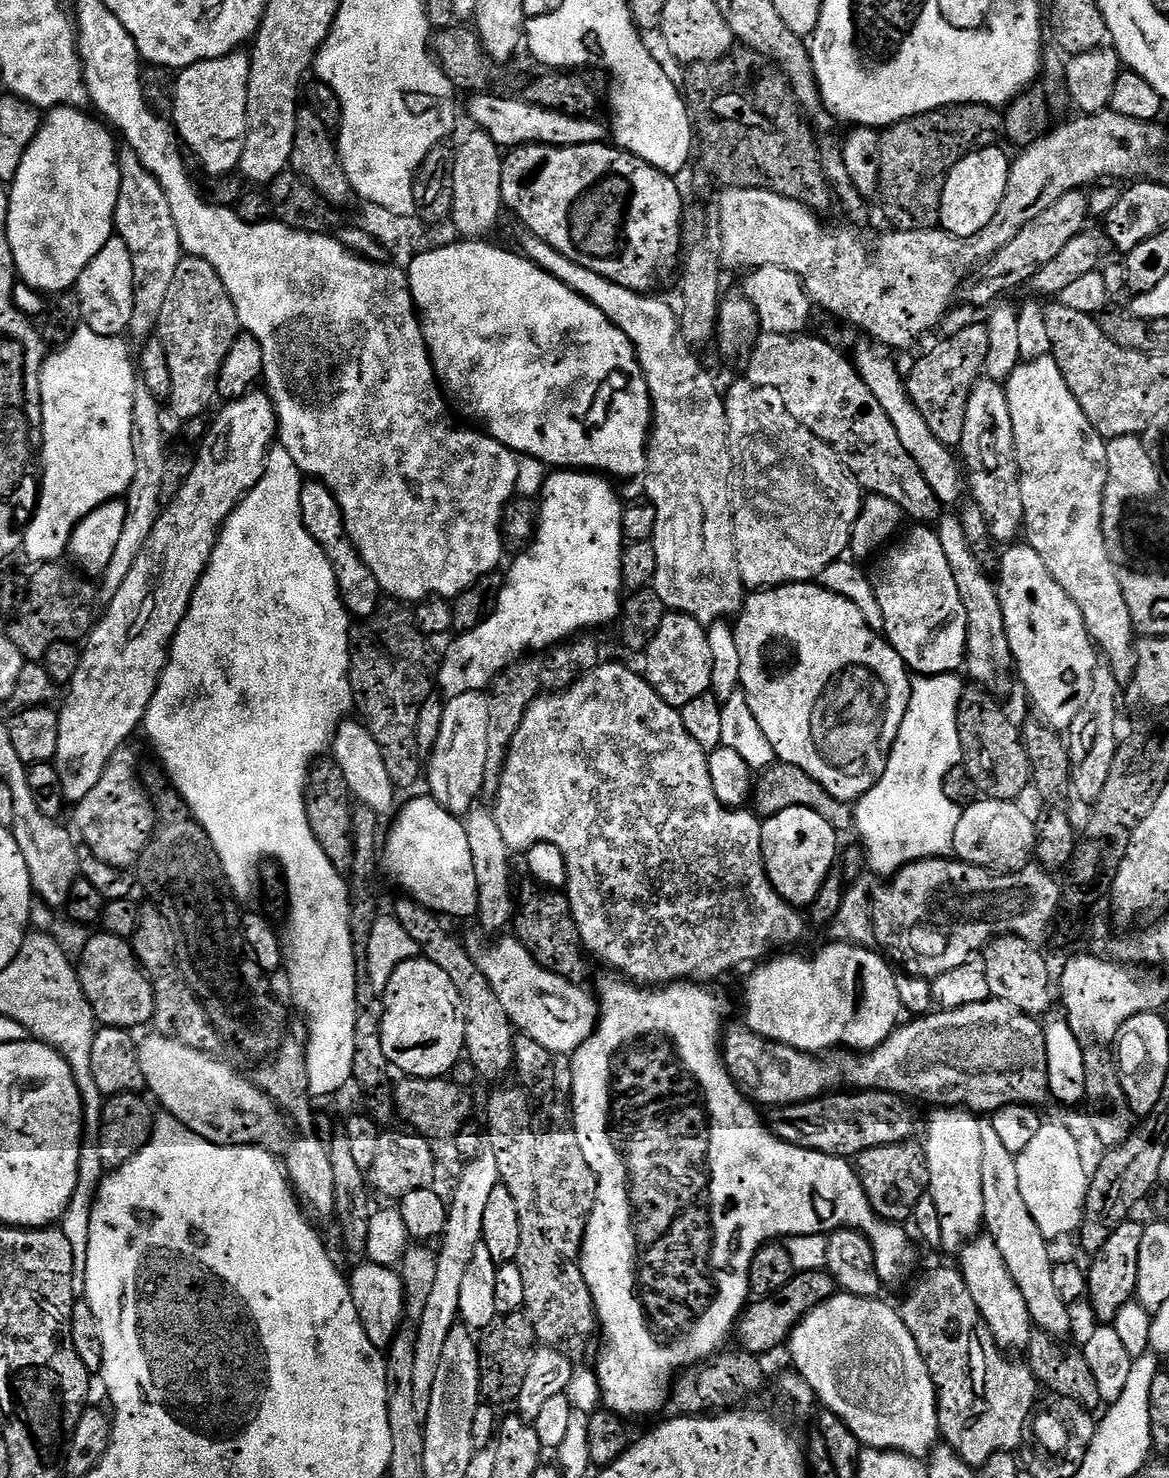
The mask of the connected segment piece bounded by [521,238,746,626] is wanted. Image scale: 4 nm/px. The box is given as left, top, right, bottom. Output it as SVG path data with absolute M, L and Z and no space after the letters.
M535 238L527 239L523 242L523 247L521 246L523 255L529 260L534 261L538 267L546 270L552 277L558 278L567 288L574 290L575 293L589 300L594 306L598 306L598 310L602 310L602 314L606 314L606 318L610 318L610 322L614 322L614 326L618 326L618 330L622 330L622 334L626 334L626 338L630 338L630 342L636 351L638 362L644 371L644 377L648 383L648 393L652 399L653 429L650 433L650 443L648 445L648 470L643 477L642 483L644 483L645 490L648 491L645 492L647 499L651 500L653 506L658 510L656 530L650 541L654 546L654 552L658 554L658 570L656 571L655 578L652 580L651 587L658 594L658 598L662 598L665 609L686 614L705 626L711 626L717 620L735 617L744 606L746 589L740 577L740 571L738 570L738 554L736 553L736 512L734 511L734 507L732 508L732 496L734 500L734 461L732 458L730 430L728 429L728 415L726 414L722 392L716 389L716 384L712 381L711 374L700 365L699 358L692 354L693 349L684 341L684 336L680 332L680 317L677 309L674 310L666 301L659 300L656 294L632 291L628 287L618 286L616 283L610 282L602 275L586 270L582 265L554 250L544 240L537 240Z

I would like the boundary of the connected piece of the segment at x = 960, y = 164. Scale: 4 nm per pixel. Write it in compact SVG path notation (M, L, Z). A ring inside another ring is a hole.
M1000 146L979 148L969 156L960 156L952 165L940 203L940 228L943 231L955 236L975 238L991 229L988 227L999 217L1000 207L1004 204L1012 169L1010 156L1002 149Z

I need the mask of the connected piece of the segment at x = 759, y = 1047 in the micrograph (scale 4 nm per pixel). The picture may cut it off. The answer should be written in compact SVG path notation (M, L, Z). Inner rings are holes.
M987 1000L986 1002L978 1002L974 1006L962 1006L961 1008L950 1008L947 1010L933 1010L927 1014L917 1015L907 1024L901 1023L896 1031L890 1034L890 1038L886 1038L886 1042L882 1042L878 1047L870 1052L857 1052L855 1050L833 1050L827 1054L813 1054L811 1052L803 1052L797 1048L791 1048L786 1044L779 1044L774 1040L767 1040L764 1036L759 1036L747 1030L739 1030L729 1037L728 1035L722 1042L722 1055L724 1065L728 1068L728 1075L740 1085L741 1089L757 1105L772 1104L771 1106L783 1106L785 1104L801 1104L807 1100L819 1100L825 1094L835 1093L837 1090L875 1090L877 1092L895 1092L896 1095L905 1098L913 1098L912 1096L921 1096L924 1100L937 1100L935 1103L940 1106L963 1106L965 1109L971 1110L973 1113L991 1114L997 1108L1005 1108L1008 1104L1030 1104L1040 1106L1045 1099L1049 1099L1048 1090L1048 1059L1046 1058L1046 1038L1044 1037L1043 1023L1035 1016L1028 1016L1024 1012L1020 1012L1014 1006L1010 1006L1001 1000Z

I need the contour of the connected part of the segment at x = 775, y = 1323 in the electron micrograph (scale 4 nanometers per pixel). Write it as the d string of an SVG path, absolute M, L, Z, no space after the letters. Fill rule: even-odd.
M827 1270L797 1271L796 1275L790 1278L790 1282L786 1282L786 1286L782 1286L770 1296L753 1299L744 1309L742 1319L738 1324L739 1347L753 1354L772 1352L783 1344L785 1347L791 1341L792 1331L803 1322L804 1317L818 1305L824 1304L831 1296L837 1295L837 1292L837 1282Z

